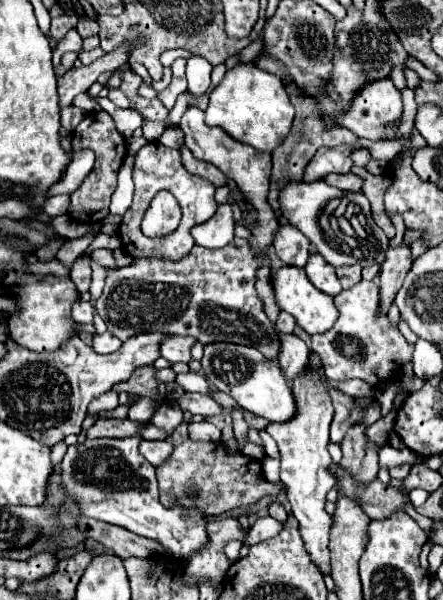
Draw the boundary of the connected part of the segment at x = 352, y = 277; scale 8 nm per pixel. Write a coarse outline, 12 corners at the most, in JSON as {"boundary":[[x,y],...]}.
{"boundary":[[336,268],[336,276],[344,290],[362,280],[362,268]]}

